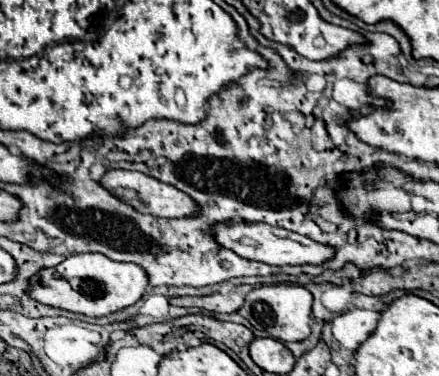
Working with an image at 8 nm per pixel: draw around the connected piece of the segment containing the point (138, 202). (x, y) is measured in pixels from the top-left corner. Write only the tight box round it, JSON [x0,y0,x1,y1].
[100,171,200,217]

